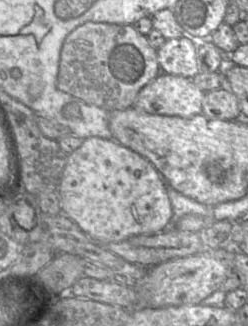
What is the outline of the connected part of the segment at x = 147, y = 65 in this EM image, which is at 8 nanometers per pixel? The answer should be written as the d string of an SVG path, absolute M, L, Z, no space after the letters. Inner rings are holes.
M87 22L74 29L62 46L57 86L84 102L107 111L134 105L140 90L161 71L157 50L130 24Z

